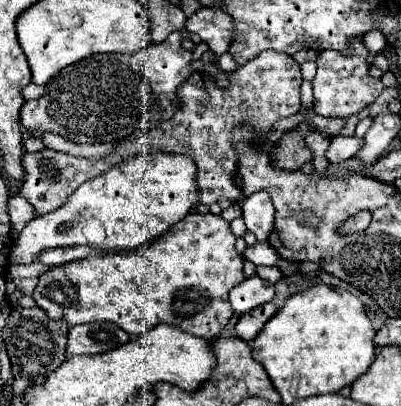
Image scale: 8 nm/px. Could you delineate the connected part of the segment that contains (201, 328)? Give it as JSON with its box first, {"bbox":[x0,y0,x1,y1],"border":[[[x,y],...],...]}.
{"bbox":[32,212,244,338],"border":[[[190,212],[180,226],[172,226],[166,234],[156,238],[154,244],[130,252],[110,252],[106,256],[92,256],[74,260],[70,264],[52,266],[38,278],[38,286],[32,294],[36,304],[46,310],[52,320],[66,320],[68,326],[86,324],[86,322],[114,322],[130,336],[142,336],[158,324],[178,326],[180,330],[194,334],[198,338],[216,338],[230,316],[234,314],[228,302],[228,292],[232,286],[244,280],[242,262],[244,258],[234,248],[236,236],[230,230],[230,224],[222,216]]]}

